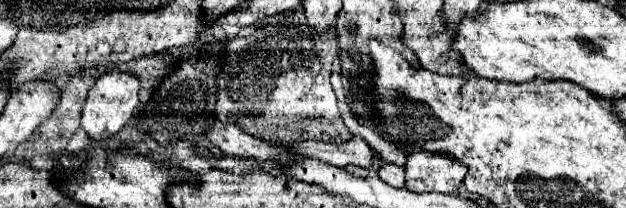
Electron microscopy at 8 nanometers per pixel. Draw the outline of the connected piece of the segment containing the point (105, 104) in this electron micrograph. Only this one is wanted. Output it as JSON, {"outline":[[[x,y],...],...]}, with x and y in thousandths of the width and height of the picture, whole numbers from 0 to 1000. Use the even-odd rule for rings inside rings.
{"outline":[[[165,351],[149,428],[139,457],[139,486],[129,534],[129,611],[149,678],[165,678],[196,620],[196,601],[212,563],[216,524],[225,505],[222,486],[222,380],[206,351]]]}

